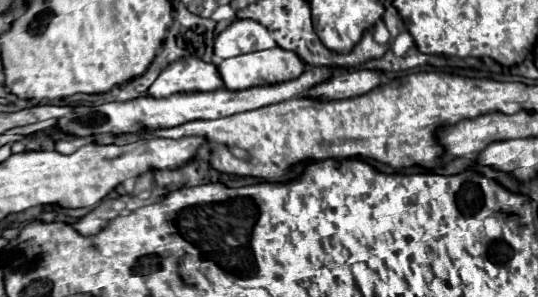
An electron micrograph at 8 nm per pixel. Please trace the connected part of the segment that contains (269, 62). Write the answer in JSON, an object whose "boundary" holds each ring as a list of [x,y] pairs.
{"boundary":[[[276,46],[276,48],[270,48],[270,50],[250,52],[250,54],[242,54],[242,56],[222,60],[218,64],[218,72],[220,72],[224,86],[228,90],[246,90],[250,86],[274,86],[274,84],[294,80],[294,78],[298,78],[306,72],[306,64],[302,62],[302,58],[298,54]]]}

